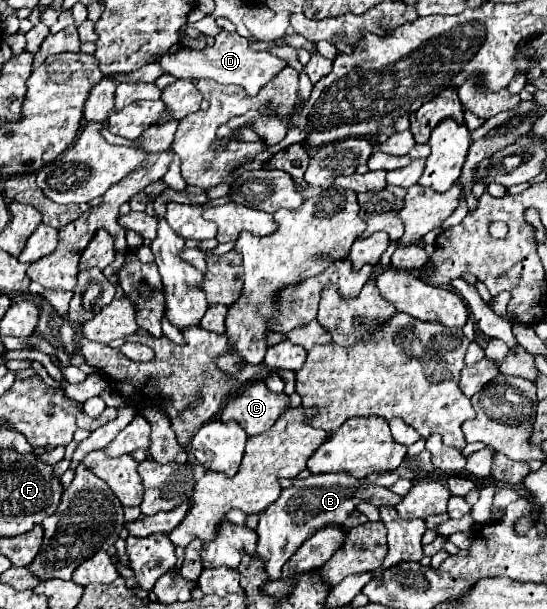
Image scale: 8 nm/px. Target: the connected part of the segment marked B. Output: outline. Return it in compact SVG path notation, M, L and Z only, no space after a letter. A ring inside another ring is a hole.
M330 472L330 474L312 474L306 480L294 478L292 486L282 490L280 498L268 506L260 514L260 522L256 526L258 534L258 554L266 562L266 572L270 574L270 580L278 580L282 576L282 566L288 562L288 558L302 546L304 540L314 536L318 530L338 524L342 526L344 520L356 512L356 506L362 502L374 504L376 508L390 506L394 508L402 498L388 488L374 486L366 480L358 480L350 474Z

